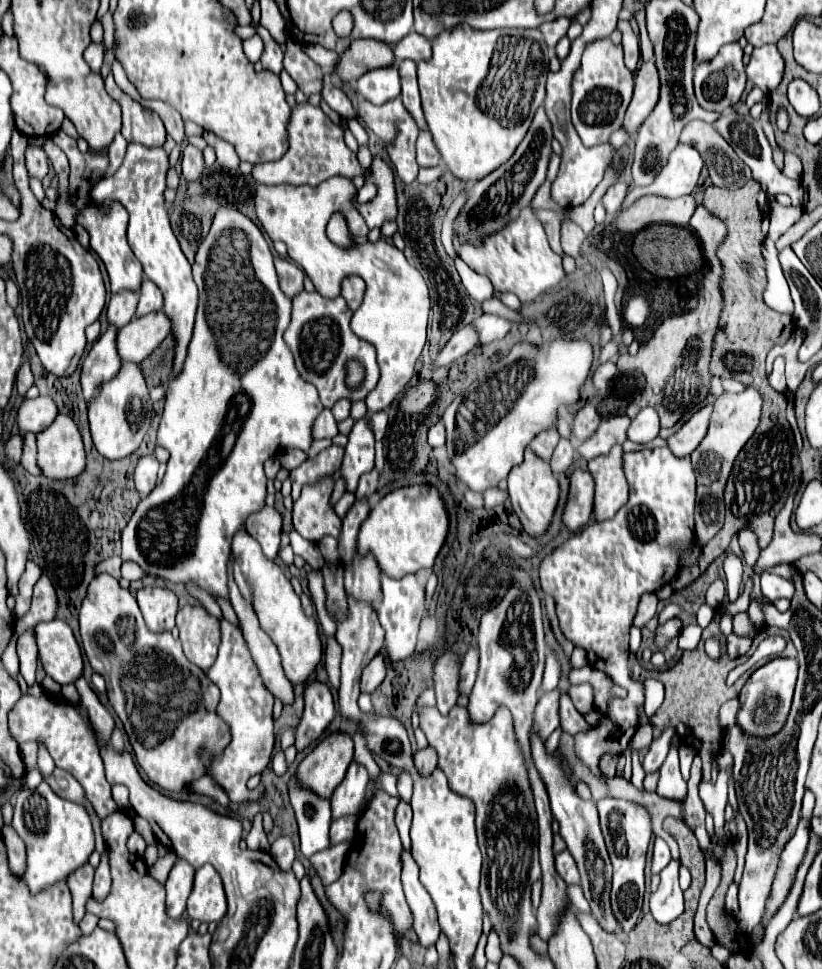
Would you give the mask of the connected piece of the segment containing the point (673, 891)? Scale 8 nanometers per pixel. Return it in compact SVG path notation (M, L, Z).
M671 861L661 871L661 885L655 895L651 895L651 913L659 923L671 923L677 919L679 913L683 913L683 891L679 887L679 861Z

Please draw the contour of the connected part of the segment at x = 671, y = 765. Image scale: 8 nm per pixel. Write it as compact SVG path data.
M671 749L665 763L661 765L659 769L659 787L657 787L657 793L665 799L671 799L671 801L679 801L683 803L685 797L687 797L687 783L683 781L681 777L681 771L679 771L679 757L677 757L677 749Z

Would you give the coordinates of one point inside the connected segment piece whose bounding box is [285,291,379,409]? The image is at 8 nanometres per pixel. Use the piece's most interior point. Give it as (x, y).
(319, 336)

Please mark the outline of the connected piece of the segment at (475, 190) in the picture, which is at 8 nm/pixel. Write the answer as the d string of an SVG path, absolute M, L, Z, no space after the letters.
M541 107L535 113L525 139L521 141L521 145L517 147L513 157L509 159L509 163L501 165L501 169L493 171L489 177L477 181L471 189L467 189L467 201L453 223L453 231L459 239L459 243L471 243L471 245L481 247L485 237L505 229L509 221L517 219L519 213L531 205L537 189L547 179L547 165L549 165L549 159L553 153L553 149L551 149L553 139L555 139L553 123L549 121L545 107Z

